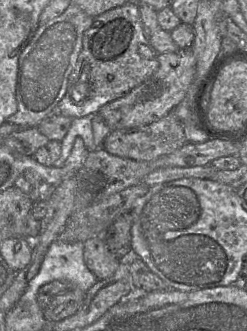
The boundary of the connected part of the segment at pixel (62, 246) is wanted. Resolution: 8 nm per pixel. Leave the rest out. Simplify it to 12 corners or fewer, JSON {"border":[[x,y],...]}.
{"border":[[56,240],[19,300],[36,304],[54,280],[87,293],[98,282],[84,262],[83,242]]}

